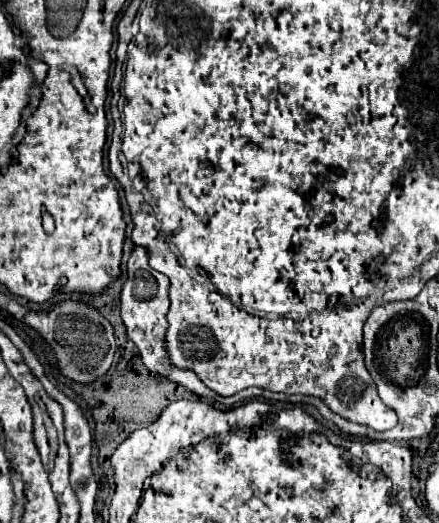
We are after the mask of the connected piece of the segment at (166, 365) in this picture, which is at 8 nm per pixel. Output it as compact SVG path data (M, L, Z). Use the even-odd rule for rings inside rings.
M135 247L127 261L127 281L121 289L121 319L127 327L127 337L137 345L145 367L153 373L159 373L189 391L207 397L207 387L203 383L195 383L199 379L193 371L177 369L165 351L165 333L167 333L167 311L169 311L169 277L157 273L147 263L147 251L143 247Z

